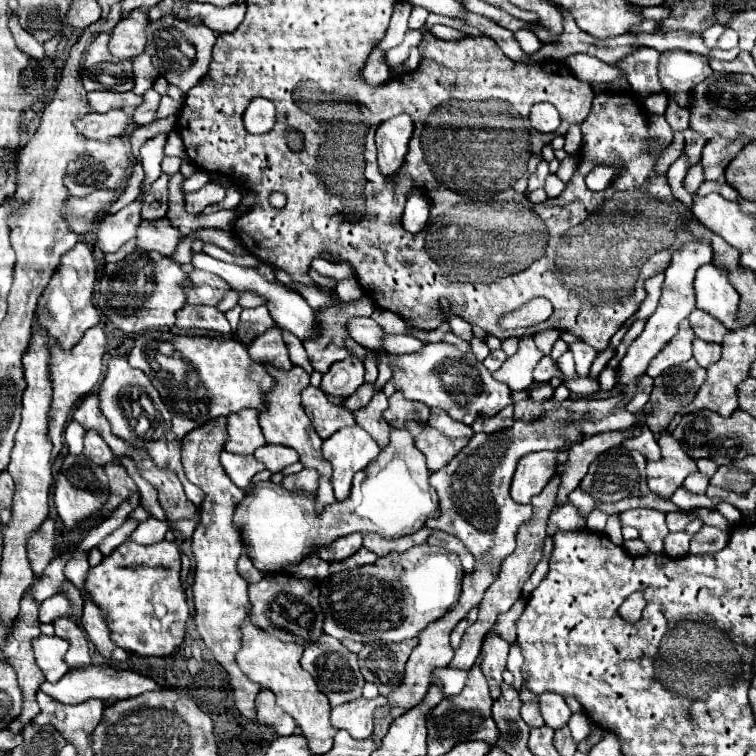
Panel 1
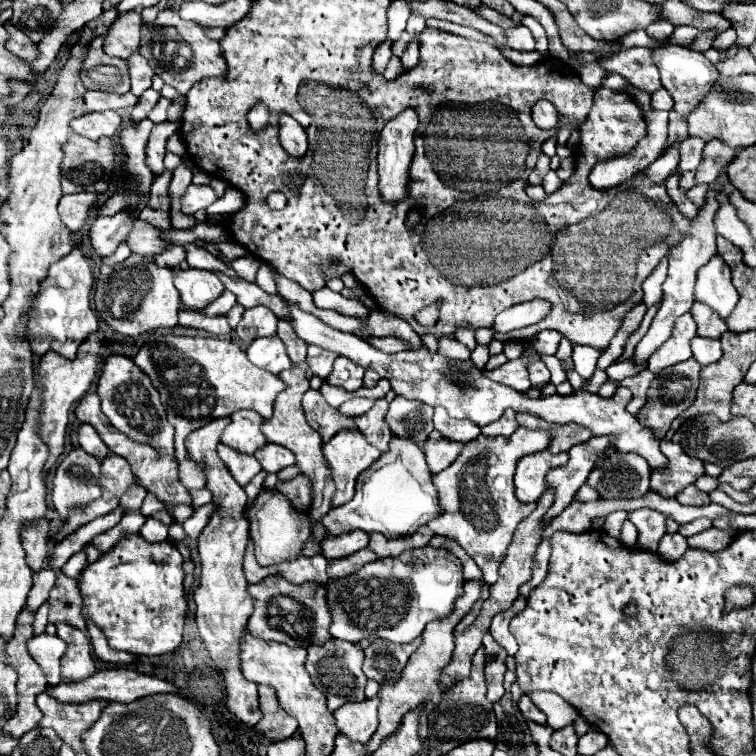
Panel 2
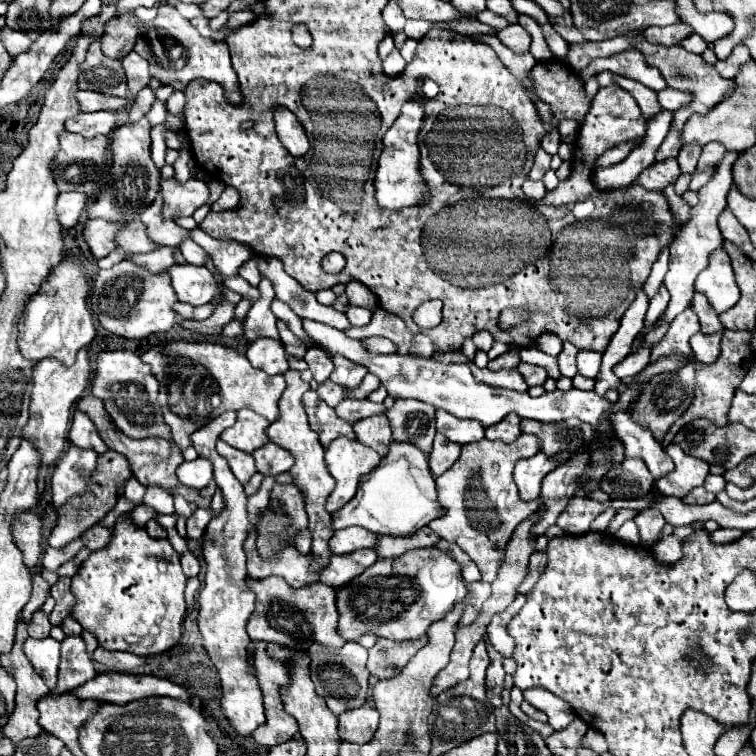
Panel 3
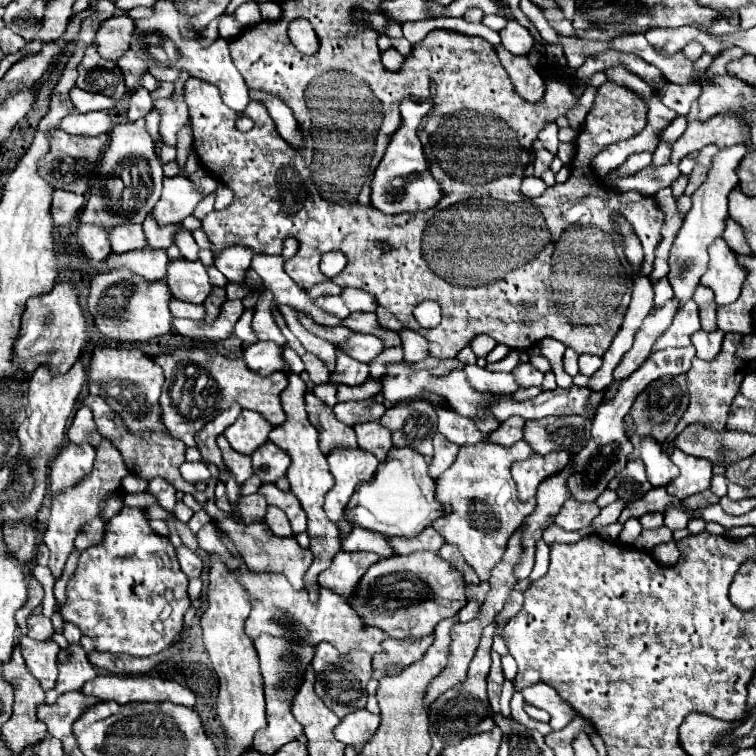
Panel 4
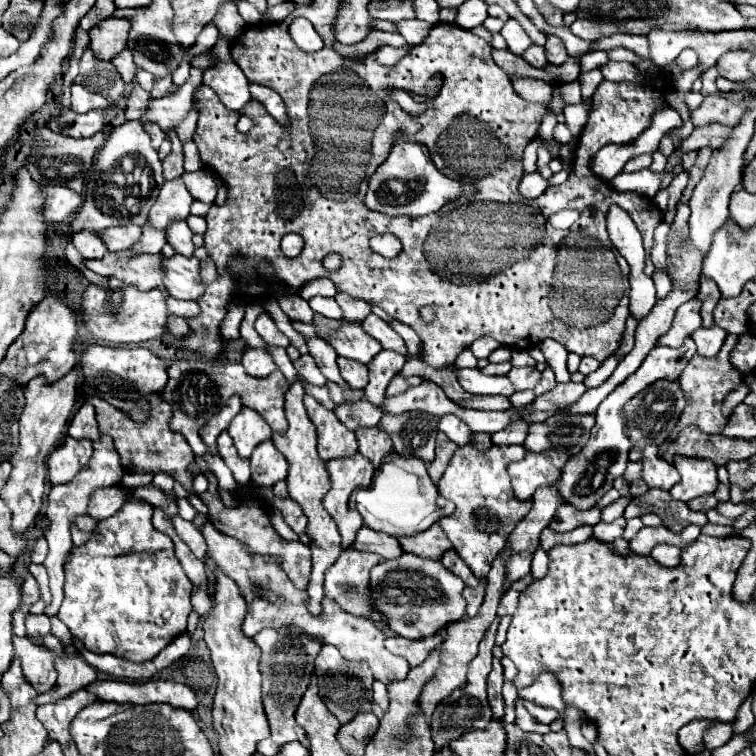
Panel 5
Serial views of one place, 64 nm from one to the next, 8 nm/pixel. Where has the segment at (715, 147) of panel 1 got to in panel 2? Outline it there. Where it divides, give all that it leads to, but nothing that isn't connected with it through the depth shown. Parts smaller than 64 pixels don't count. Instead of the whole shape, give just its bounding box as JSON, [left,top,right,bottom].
[696,140,736,184]

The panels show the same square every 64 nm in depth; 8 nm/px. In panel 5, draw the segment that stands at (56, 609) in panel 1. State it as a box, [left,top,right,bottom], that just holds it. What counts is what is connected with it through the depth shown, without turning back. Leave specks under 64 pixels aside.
[26,614,50,638]

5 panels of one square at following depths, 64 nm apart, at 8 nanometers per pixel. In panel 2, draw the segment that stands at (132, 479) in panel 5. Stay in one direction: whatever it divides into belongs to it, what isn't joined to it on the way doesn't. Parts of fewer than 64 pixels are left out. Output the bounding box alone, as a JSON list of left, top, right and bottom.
[120,484,146,510]

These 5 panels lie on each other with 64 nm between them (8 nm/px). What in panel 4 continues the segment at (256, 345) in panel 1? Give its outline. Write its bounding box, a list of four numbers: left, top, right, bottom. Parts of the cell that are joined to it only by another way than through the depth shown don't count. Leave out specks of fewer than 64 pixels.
[244,342,282,376]

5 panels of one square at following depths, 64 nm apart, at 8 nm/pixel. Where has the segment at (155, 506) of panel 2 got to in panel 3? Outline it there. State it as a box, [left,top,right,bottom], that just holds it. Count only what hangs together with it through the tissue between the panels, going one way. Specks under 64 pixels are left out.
[144,486,174,514]

